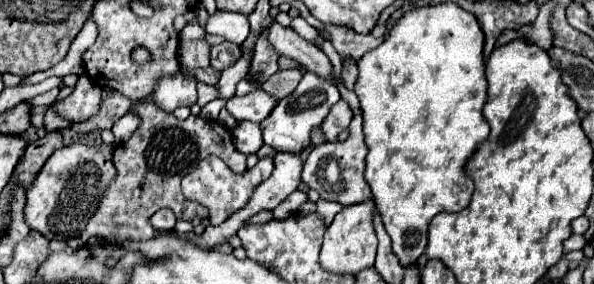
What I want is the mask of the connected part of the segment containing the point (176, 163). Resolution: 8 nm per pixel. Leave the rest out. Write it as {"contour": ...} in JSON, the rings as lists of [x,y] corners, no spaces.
{"contour":[[[154,103],[134,105],[132,111],[142,117],[142,123],[126,143],[114,149],[114,165],[118,169],[116,181],[112,181],[112,187],[108,187],[108,191],[104,193],[96,215],[82,231],[82,243],[86,243],[90,237],[104,237],[108,243],[146,239],[148,217],[164,207],[172,209],[176,213],[176,219],[204,219],[208,211],[198,203],[184,199],[180,191],[180,181],[188,171],[192,171],[192,167],[196,167],[200,159],[208,155],[220,157],[236,173],[246,171],[246,155],[236,151],[232,143],[232,133],[224,125],[202,121],[198,115],[190,115],[186,121],[180,121],[174,117],[174,113],[162,111]]]}

